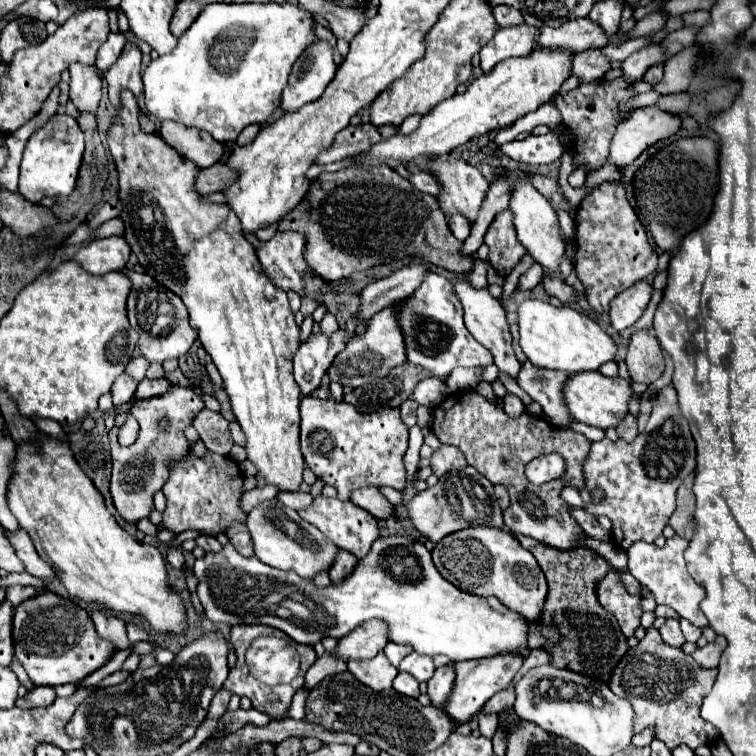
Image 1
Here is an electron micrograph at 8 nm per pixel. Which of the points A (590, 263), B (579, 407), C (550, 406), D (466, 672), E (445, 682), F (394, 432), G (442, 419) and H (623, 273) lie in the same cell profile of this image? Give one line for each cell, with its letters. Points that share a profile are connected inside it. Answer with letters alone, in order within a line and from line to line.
A H
B
C
D
E
F
G

